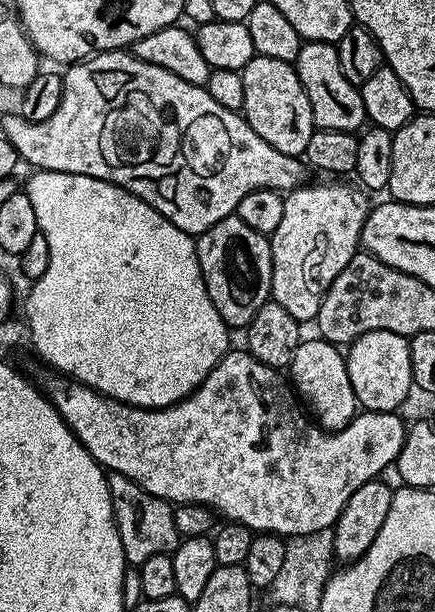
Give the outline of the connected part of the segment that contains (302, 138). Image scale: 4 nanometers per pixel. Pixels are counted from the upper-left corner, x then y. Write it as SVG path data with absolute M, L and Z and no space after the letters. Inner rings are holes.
M253 56L247 67L240 69L243 79L243 116L245 121L259 135L259 139L267 139L275 151L283 151L283 155L301 157L315 128L311 115L311 103L307 99L307 91L303 91L303 83L299 79L296 68L283 59L267 59Z

